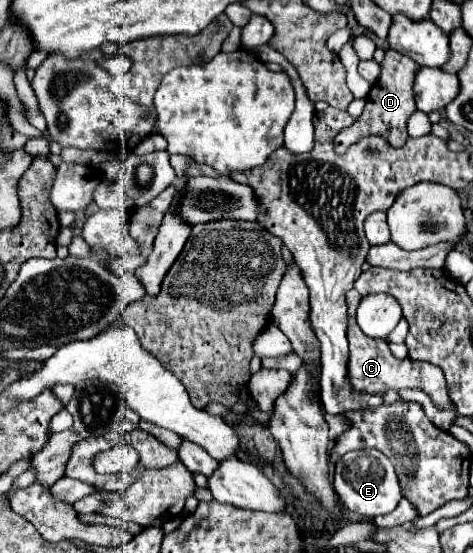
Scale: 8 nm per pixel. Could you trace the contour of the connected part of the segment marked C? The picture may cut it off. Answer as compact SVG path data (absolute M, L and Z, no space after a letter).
M355 290L347 292L347 308L349 308L349 328L347 328L347 340L349 340L349 362L347 362L347 378L355 392L367 392L367 394L385 394L387 390L403 390L403 388L415 388L433 400L433 404L439 410L455 410L455 404L451 402L447 394L447 384L443 370L437 368L431 362L419 362L419 360L399 360L391 354L389 342L381 338L369 338L363 332L359 332L359 326L355 322L355 308L361 300L361 294Z

